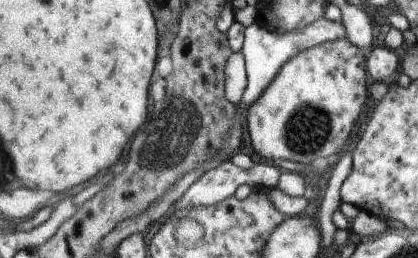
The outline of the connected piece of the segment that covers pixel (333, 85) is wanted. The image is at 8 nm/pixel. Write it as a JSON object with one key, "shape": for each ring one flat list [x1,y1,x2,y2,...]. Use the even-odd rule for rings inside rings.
{"shape":[[344,38,328,40,291,57,269,83,265,92,251,105,247,117,249,143,261,159,289,160,310,165,319,157,326,158,336,152,349,139,349,135,366,103,366,53,350,45]]}

